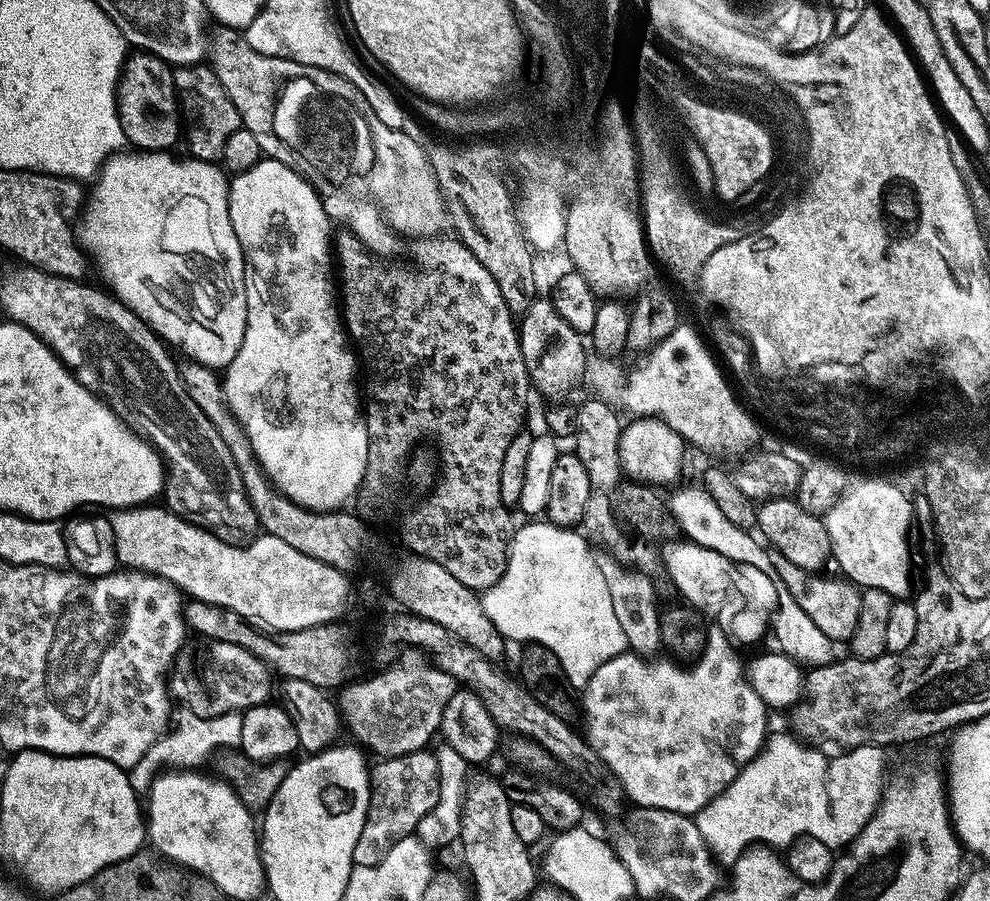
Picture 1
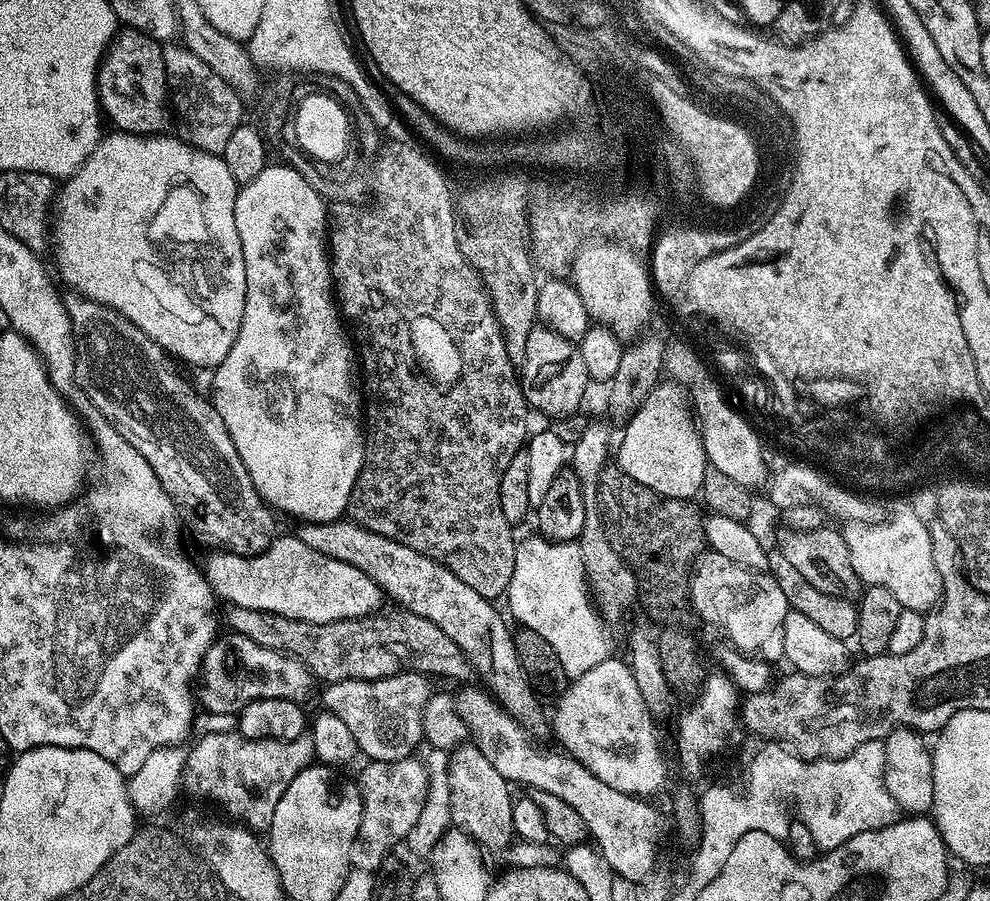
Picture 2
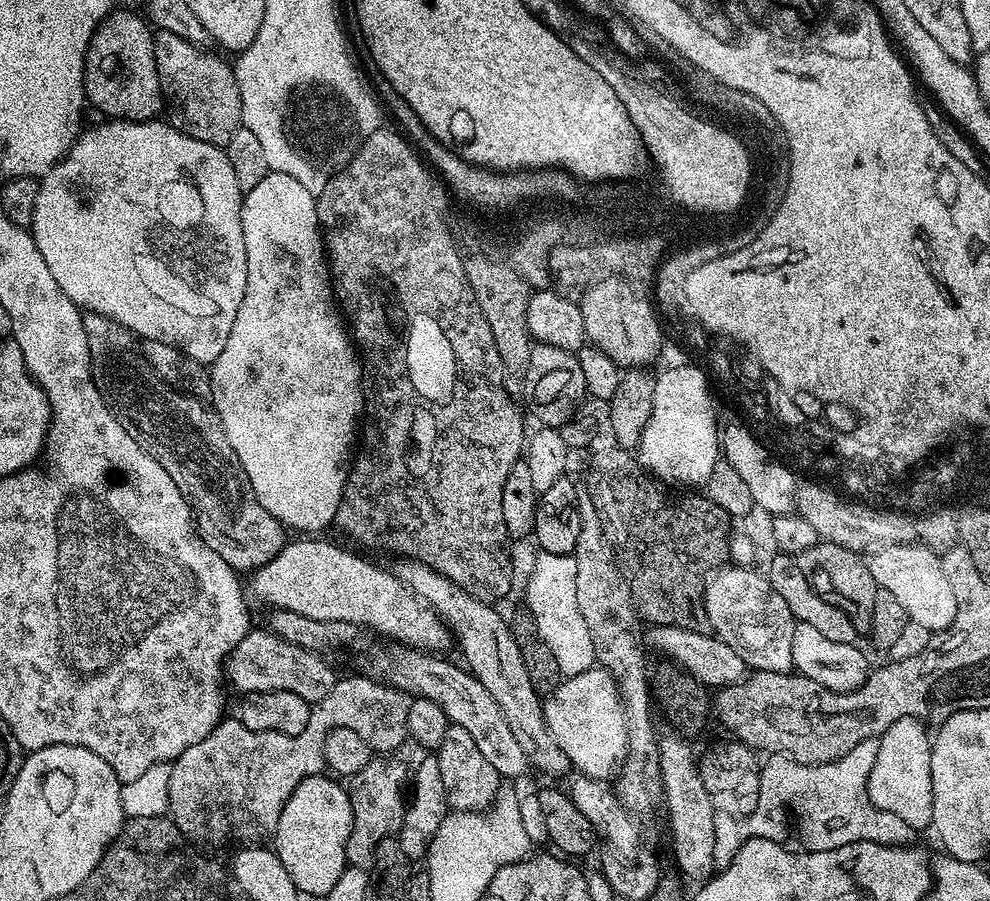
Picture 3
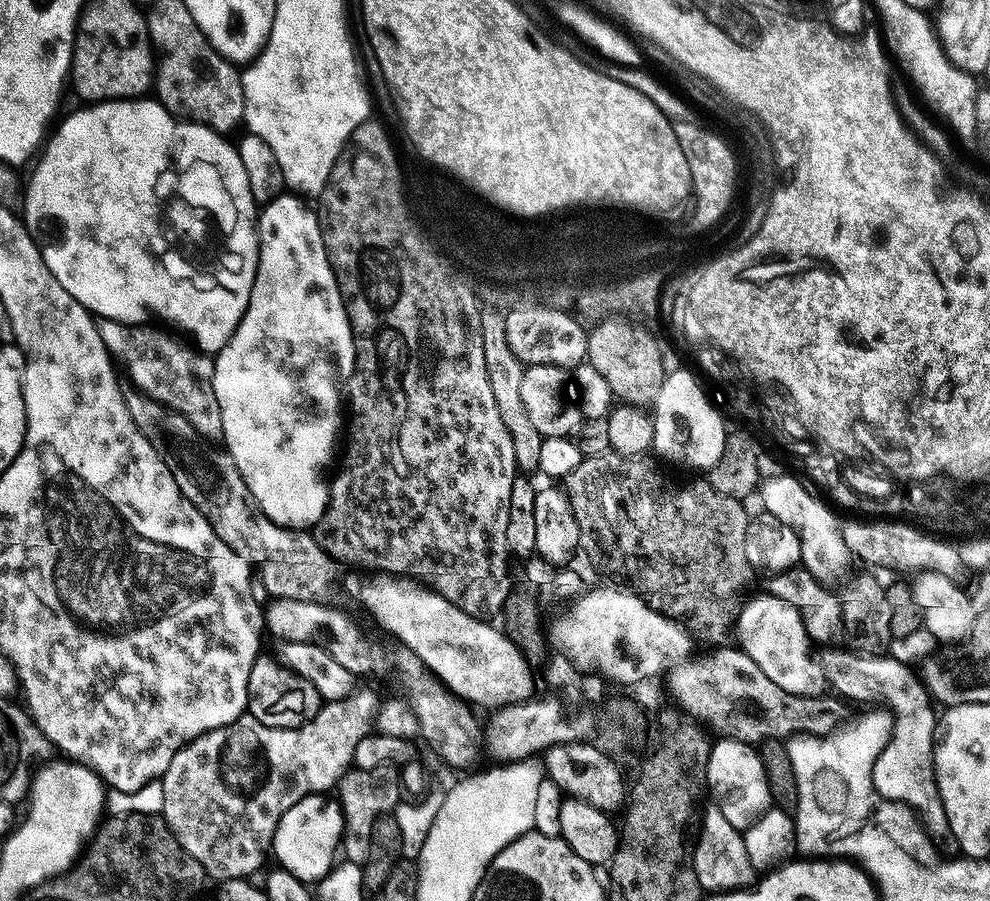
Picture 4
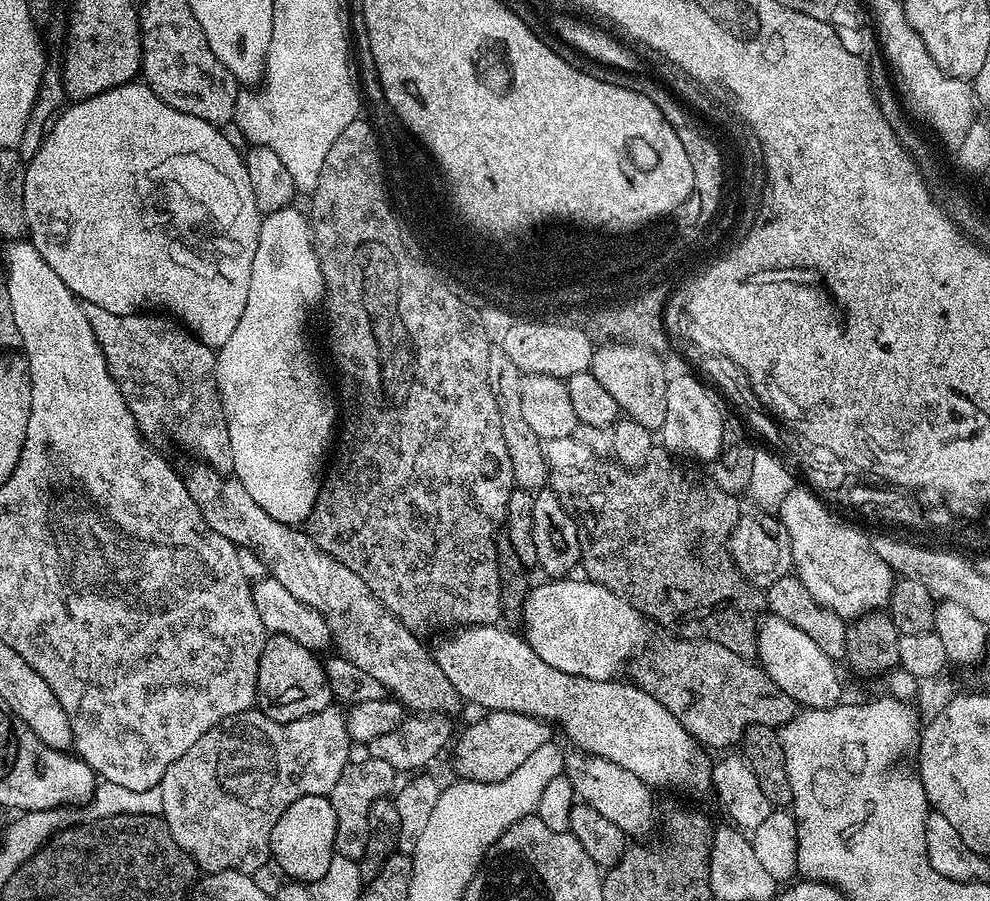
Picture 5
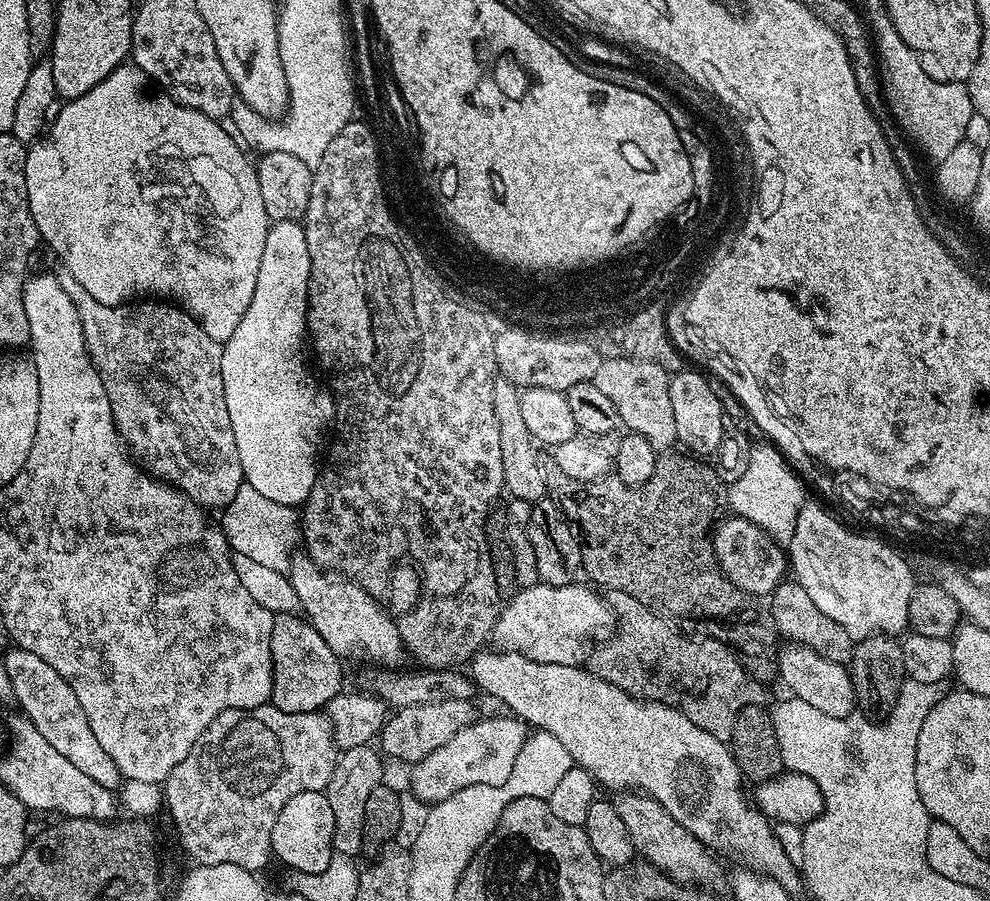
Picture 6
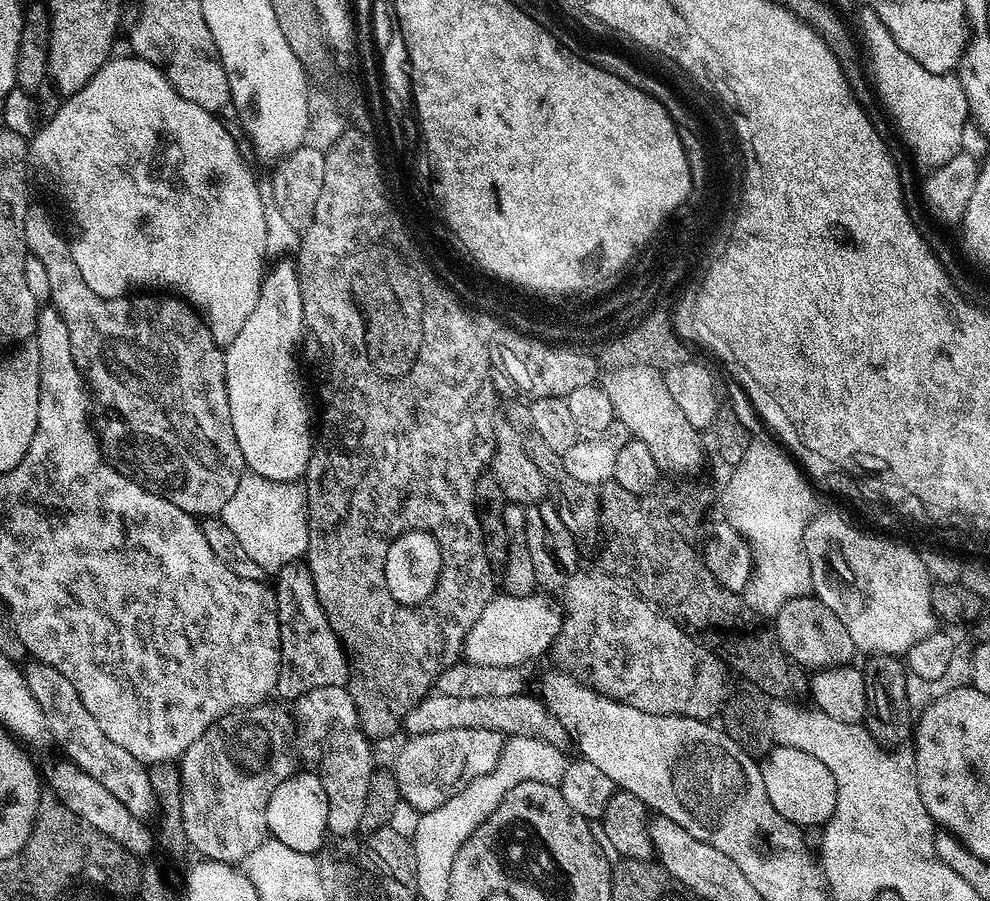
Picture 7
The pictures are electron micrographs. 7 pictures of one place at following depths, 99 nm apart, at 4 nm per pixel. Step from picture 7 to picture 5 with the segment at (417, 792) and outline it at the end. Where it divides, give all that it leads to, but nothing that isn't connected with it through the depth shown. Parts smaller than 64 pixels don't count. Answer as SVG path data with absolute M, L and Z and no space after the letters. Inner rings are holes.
M489 711L461 734L460 741L459 736L455 741L455 775L459 779L474 782L498 782L514 774L514 770L518 770L518 766L522 766L522 762L526 762L526 758L530 758L530 754L534 754L538 746L549 743L548 731L549 725L534 716L521 712Z

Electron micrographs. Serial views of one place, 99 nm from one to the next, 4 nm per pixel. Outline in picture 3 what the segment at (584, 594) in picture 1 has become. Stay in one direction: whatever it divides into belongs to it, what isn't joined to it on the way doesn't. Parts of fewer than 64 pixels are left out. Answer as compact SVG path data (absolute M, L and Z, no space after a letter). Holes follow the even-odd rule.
M540 552L537 557L537 560L532 564L532 573L528 576L527 611L531 612L532 620L538 626L546 646L550 646L554 658L558 658L561 677L577 676L593 667L596 660L594 645L590 640L590 631L587 630L586 624L583 622L582 614L579 613L578 599L575 598L576 557L575 555L563 556L549 552Z

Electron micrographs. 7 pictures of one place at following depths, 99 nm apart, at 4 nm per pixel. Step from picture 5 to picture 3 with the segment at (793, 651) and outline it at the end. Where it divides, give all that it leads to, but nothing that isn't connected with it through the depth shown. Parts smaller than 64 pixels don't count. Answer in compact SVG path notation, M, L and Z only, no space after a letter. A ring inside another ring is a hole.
M724 566L713 571L707 577L704 586L704 609L708 614L708 623L711 631L719 636L730 650L738 653L749 669L757 672L787 672L793 671L792 667L792 643L794 642L794 626L797 621L790 614L790 606L778 595L778 590L770 586L767 575L751 572L748 566Z

